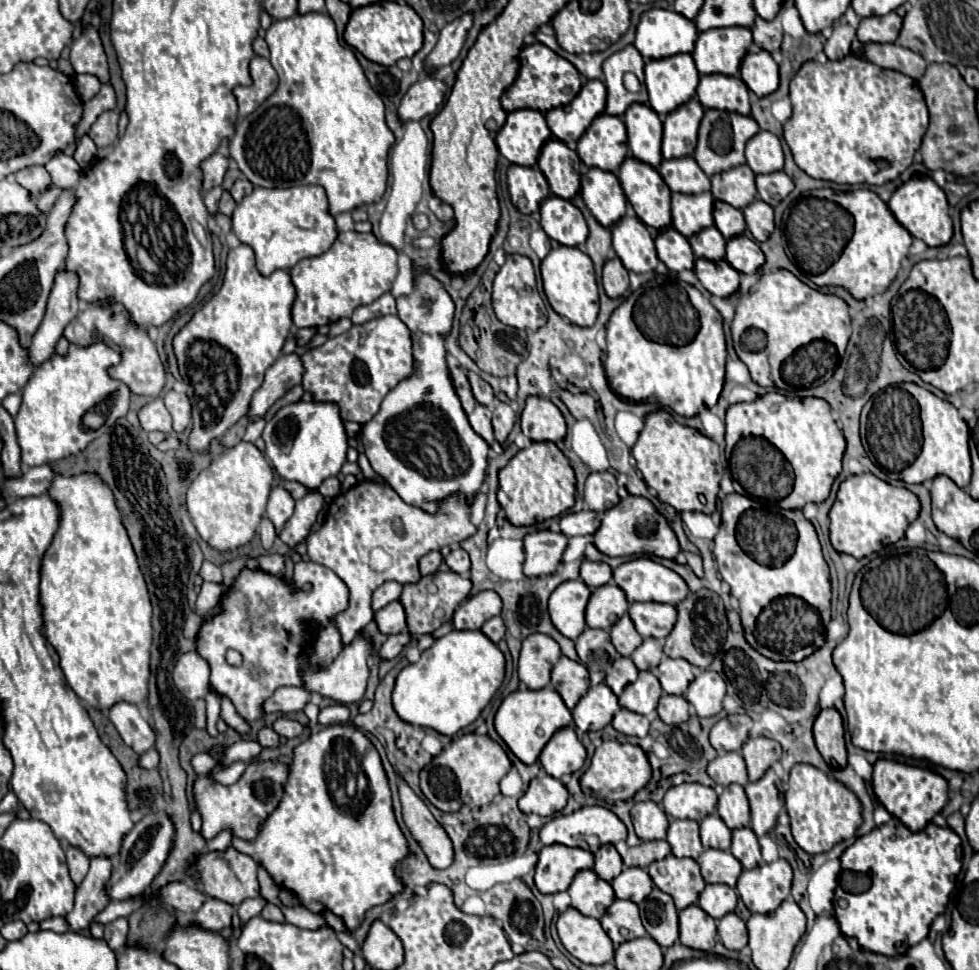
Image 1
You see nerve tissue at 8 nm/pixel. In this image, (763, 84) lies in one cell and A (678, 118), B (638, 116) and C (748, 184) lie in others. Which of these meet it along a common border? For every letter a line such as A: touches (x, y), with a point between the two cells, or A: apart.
A: apart
B: apart
C: apart

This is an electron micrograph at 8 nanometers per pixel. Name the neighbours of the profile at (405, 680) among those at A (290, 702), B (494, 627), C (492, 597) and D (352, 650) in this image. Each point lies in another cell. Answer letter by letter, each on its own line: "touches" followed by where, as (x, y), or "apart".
A: apart
B: touches (488, 636)
C: touches (466, 630)
D: apart

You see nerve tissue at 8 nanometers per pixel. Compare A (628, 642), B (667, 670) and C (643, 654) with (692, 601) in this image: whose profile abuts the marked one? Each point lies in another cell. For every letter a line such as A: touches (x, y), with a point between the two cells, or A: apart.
A: apart
B: touches (683, 658)
C: touches (663, 647)

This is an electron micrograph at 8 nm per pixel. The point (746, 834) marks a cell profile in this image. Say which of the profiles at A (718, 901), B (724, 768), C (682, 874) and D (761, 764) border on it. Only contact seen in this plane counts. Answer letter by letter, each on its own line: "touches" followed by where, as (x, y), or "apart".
A: apart
B: apart
C: apart
D: apart

